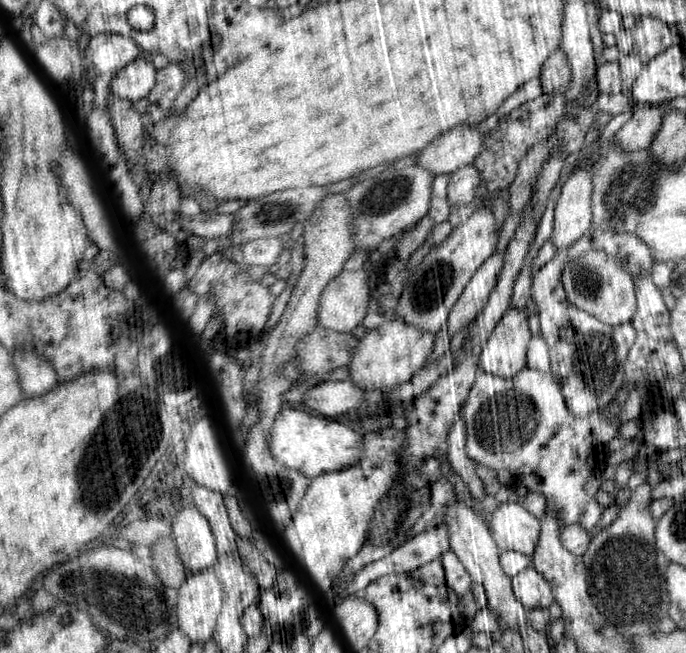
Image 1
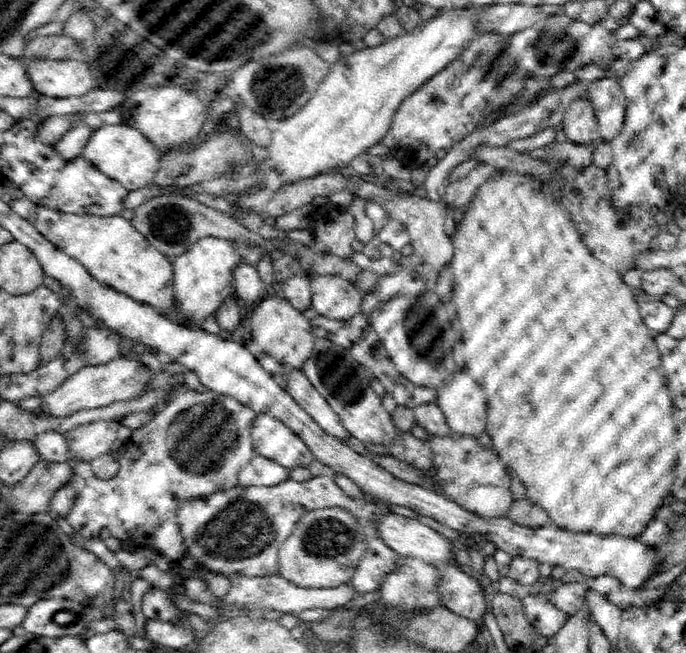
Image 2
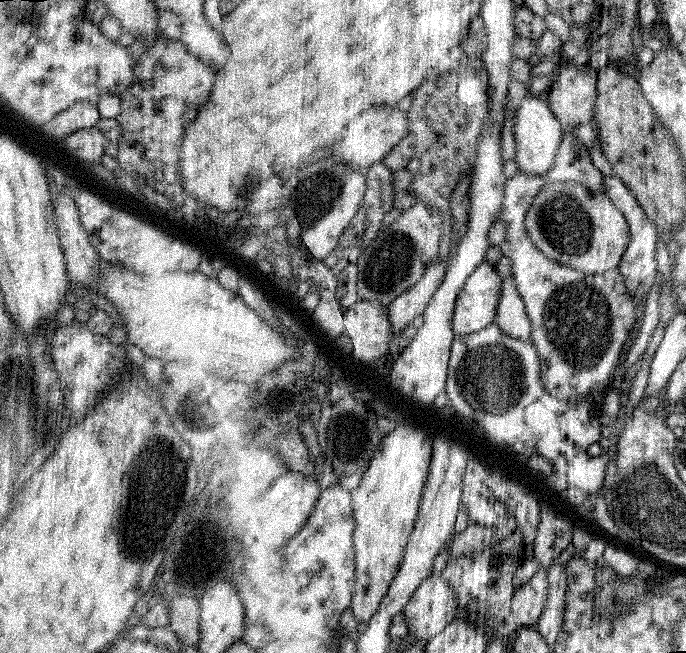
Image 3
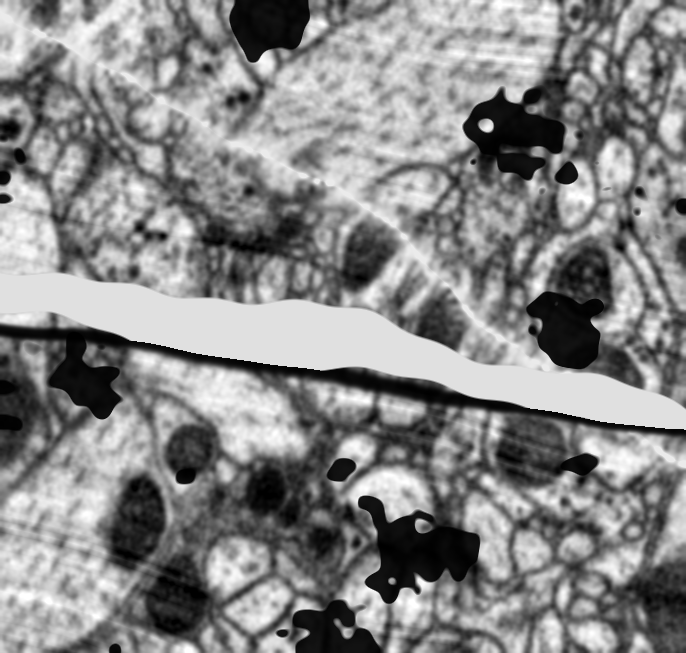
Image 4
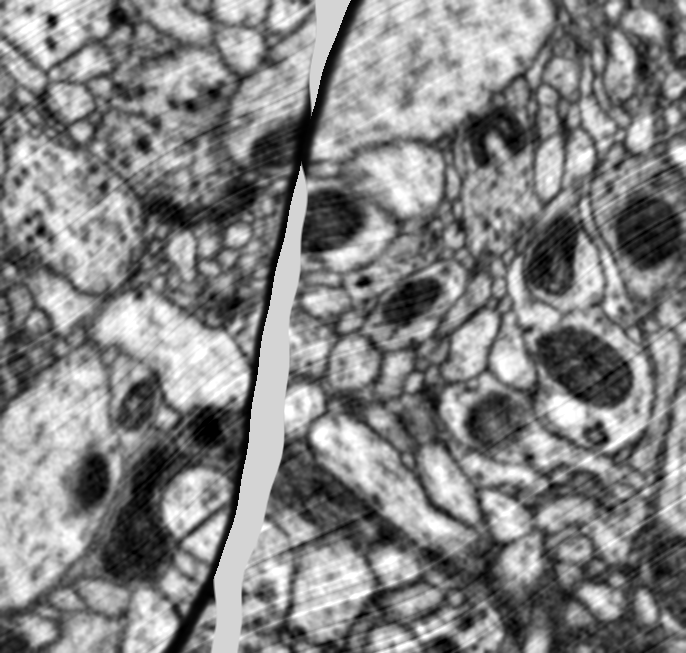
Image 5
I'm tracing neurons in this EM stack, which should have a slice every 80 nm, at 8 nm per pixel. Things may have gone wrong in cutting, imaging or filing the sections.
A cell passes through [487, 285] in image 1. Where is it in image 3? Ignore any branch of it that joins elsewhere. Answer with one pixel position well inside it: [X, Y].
[414, 302]

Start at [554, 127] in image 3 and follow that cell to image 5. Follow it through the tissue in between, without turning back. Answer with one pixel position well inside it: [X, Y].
[551, 160]

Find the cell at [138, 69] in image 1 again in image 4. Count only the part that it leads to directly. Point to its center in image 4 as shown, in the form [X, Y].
[152, 122]

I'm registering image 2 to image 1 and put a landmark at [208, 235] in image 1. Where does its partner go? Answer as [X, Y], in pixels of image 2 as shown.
[424, 189]

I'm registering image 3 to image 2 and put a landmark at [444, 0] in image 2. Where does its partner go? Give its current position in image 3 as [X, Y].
[65, 280]

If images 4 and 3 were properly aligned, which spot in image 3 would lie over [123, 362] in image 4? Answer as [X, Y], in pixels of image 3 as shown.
[133, 329]

